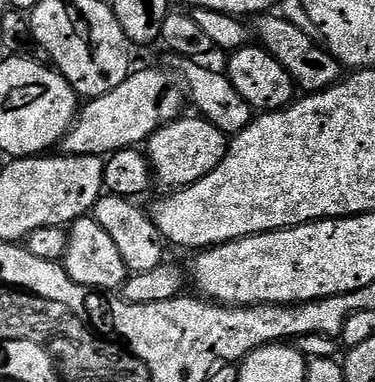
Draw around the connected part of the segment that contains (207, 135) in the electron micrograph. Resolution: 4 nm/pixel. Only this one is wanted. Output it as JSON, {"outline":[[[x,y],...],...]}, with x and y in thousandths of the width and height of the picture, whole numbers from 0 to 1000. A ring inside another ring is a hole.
{"outline":[[[483,304],[429,340],[413,340],[389,374],[389,401],[419,479],[448,492],[488,492],[539,471],[608,406],[611,364],[541,304]]]}

